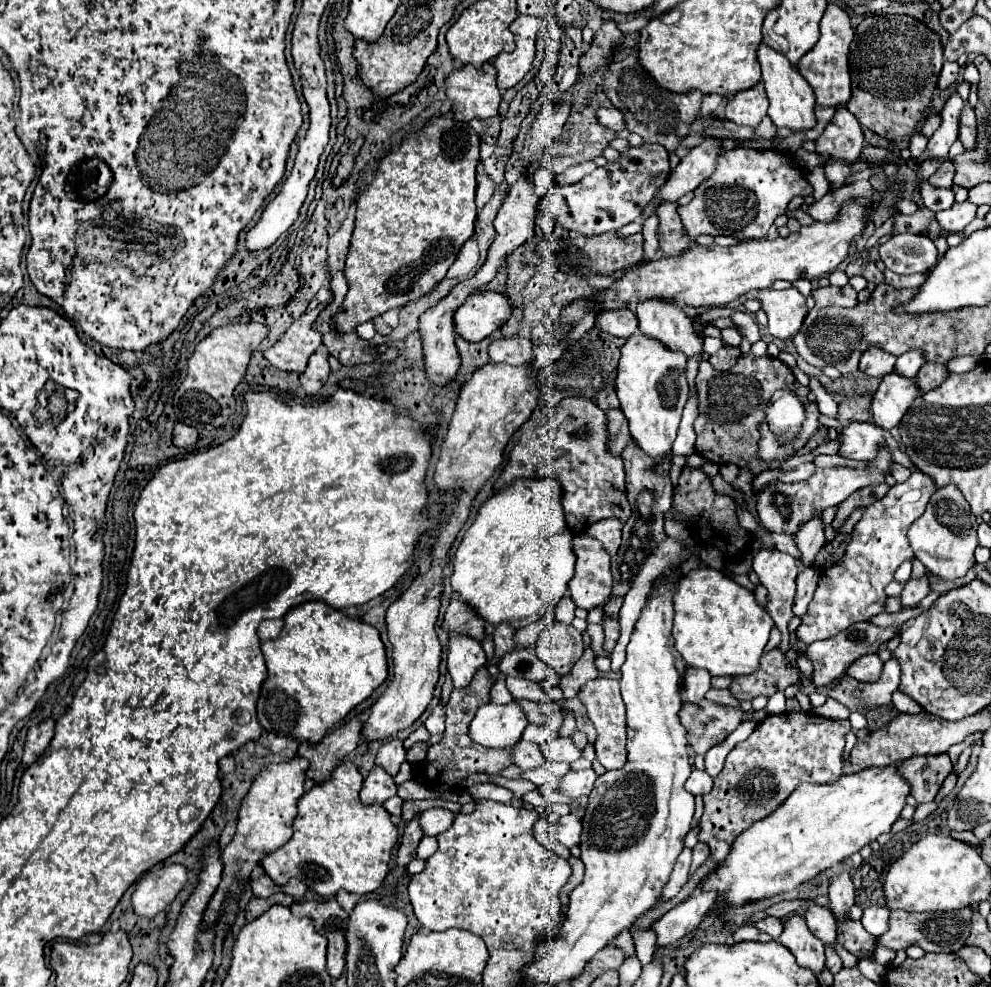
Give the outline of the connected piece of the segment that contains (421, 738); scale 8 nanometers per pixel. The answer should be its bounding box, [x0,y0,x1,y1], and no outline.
[404,726,430,748]

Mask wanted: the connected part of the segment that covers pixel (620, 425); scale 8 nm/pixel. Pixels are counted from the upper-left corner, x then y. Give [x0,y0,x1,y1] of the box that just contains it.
[608,408,632,454]

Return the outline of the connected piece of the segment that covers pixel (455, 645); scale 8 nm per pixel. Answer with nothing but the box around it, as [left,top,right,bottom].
[446,636,486,688]

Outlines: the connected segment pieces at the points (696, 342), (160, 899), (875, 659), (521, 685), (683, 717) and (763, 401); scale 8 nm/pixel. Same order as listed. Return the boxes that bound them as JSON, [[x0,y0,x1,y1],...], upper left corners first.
[[636,300,712,358],[132,864,188,916],[848,654,884,682],[506,678,550,702],[680,700,742,754],[694,354,808,474]]

